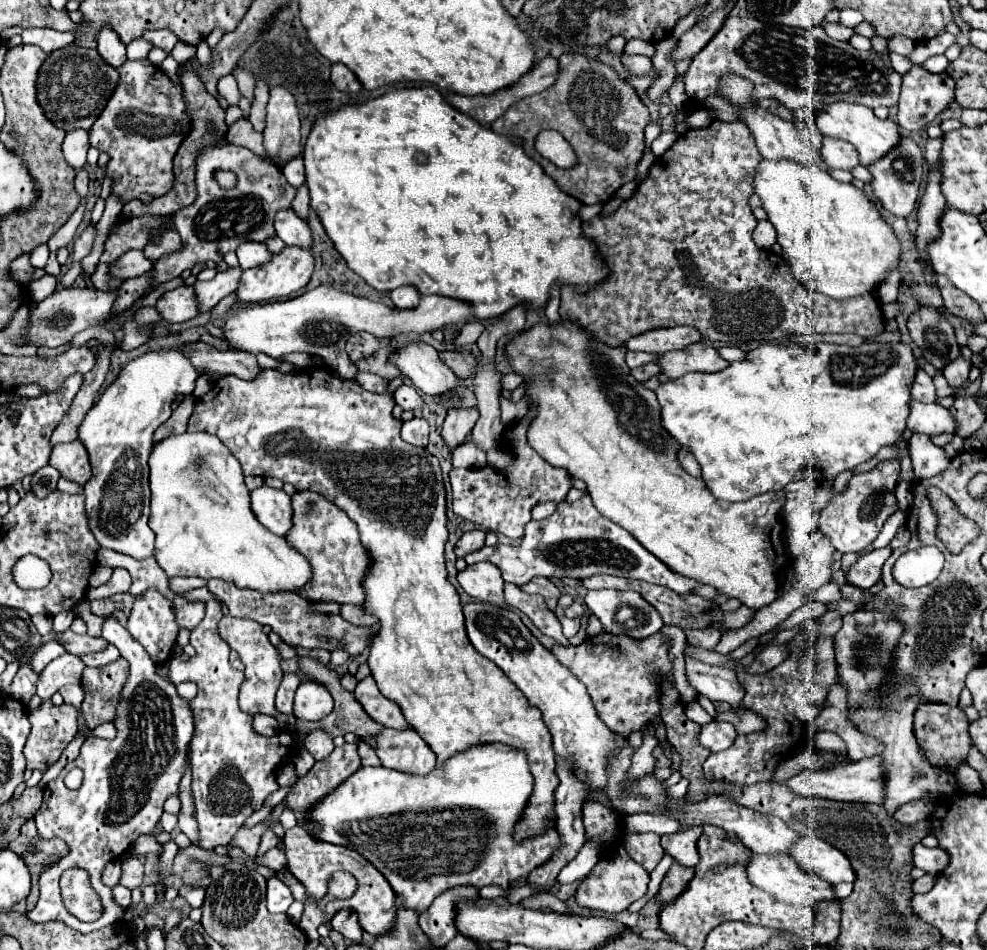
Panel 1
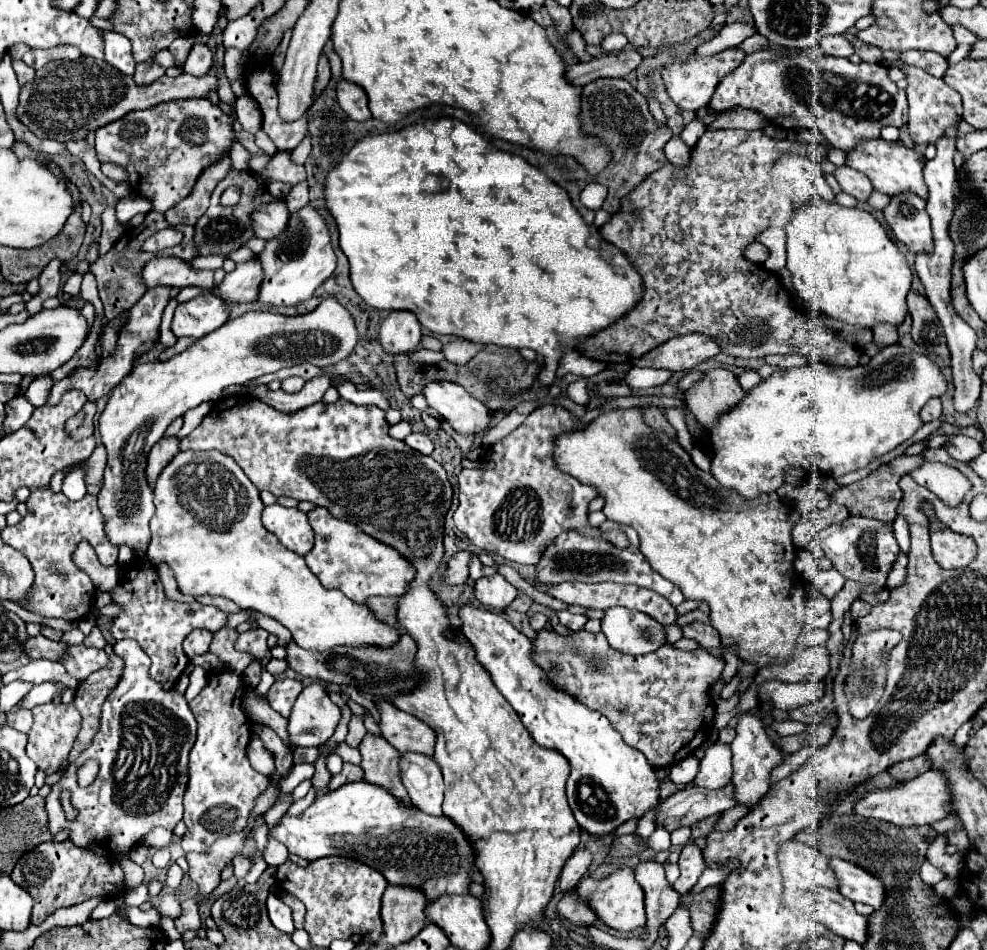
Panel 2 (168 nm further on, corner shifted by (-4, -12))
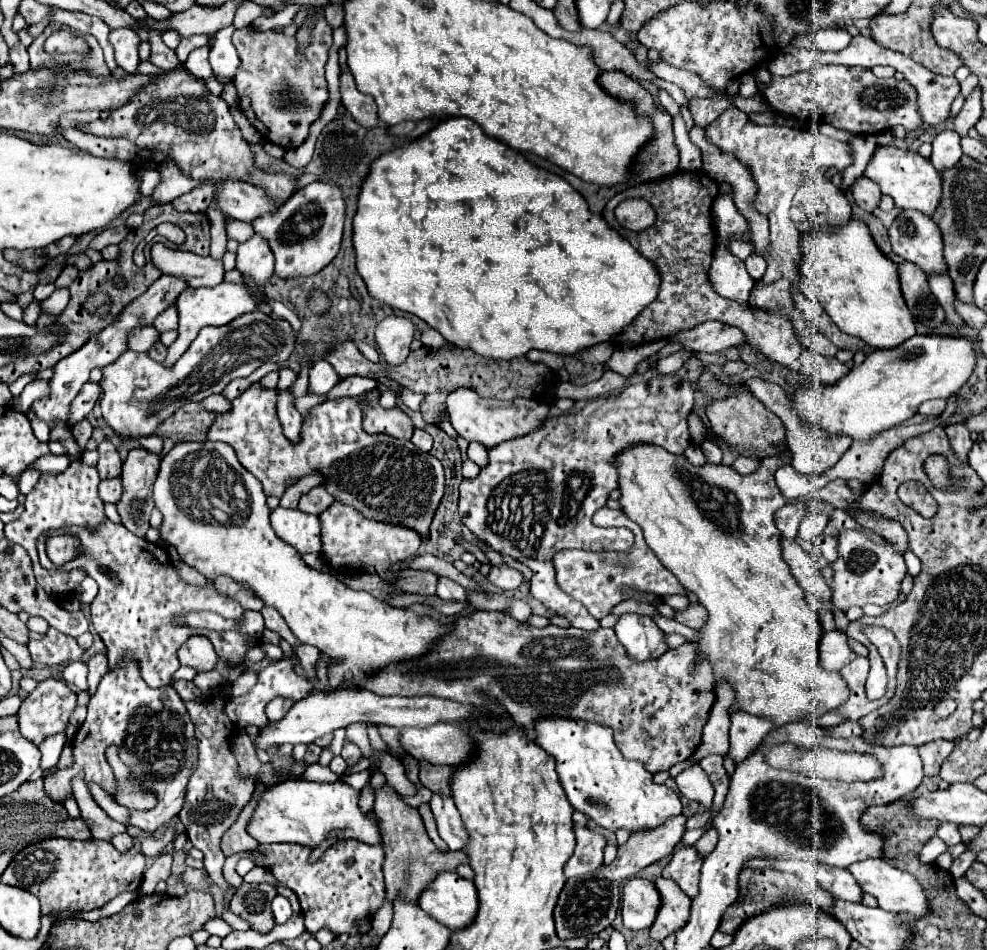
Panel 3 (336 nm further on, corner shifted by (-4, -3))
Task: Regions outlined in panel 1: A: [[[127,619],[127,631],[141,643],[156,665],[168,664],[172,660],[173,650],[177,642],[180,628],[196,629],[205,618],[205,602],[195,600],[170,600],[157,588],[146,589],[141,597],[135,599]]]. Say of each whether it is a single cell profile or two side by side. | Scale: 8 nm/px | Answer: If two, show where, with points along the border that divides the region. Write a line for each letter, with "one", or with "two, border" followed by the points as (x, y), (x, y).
A: two, border (176, 601), (174, 616), (175, 624), (179, 628)

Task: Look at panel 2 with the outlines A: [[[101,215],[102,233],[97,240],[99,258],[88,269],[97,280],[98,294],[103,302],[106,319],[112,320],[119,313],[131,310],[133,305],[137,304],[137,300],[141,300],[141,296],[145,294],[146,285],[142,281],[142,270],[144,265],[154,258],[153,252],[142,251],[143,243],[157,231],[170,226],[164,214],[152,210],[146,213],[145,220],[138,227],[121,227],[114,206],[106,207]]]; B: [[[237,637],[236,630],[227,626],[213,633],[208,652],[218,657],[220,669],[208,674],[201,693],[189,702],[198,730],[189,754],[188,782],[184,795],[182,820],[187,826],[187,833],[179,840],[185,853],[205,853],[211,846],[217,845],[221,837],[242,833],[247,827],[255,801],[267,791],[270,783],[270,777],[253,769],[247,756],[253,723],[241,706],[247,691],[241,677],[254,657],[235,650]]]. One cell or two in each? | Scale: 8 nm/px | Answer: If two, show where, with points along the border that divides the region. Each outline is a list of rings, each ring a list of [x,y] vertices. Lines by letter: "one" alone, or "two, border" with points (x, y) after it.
A: two, border (125, 228), (109, 250), (99, 256)
B: one

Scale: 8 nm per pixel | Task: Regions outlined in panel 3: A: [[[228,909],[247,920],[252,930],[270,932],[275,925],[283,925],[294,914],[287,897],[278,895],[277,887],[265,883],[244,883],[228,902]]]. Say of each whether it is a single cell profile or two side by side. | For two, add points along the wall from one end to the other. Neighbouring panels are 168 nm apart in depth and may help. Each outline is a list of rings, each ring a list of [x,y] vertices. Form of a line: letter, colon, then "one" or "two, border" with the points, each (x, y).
A: two, border (277, 894), (270, 903), (272, 917), (276, 924)

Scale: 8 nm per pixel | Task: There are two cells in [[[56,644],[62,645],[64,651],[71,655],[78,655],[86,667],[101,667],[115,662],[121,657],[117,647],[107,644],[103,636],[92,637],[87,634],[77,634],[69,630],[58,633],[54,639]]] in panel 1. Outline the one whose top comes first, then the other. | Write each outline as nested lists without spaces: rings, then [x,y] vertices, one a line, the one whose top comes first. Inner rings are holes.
[[[69,630],[58,633],[54,639],[56,644],[62,645],[64,651],[71,653],[71,655],[83,656],[86,653],[93,653],[105,649],[107,641],[103,639],[103,636],[92,637],[87,634],[77,634]]]
[[[107,644],[105,649],[101,651],[86,653],[86,655],[80,656],[82,664],[85,664],[86,667],[109,665],[109,663],[115,662],[119,657],[121,657],[121,654],[119,654],[117,647],[113,644]]]

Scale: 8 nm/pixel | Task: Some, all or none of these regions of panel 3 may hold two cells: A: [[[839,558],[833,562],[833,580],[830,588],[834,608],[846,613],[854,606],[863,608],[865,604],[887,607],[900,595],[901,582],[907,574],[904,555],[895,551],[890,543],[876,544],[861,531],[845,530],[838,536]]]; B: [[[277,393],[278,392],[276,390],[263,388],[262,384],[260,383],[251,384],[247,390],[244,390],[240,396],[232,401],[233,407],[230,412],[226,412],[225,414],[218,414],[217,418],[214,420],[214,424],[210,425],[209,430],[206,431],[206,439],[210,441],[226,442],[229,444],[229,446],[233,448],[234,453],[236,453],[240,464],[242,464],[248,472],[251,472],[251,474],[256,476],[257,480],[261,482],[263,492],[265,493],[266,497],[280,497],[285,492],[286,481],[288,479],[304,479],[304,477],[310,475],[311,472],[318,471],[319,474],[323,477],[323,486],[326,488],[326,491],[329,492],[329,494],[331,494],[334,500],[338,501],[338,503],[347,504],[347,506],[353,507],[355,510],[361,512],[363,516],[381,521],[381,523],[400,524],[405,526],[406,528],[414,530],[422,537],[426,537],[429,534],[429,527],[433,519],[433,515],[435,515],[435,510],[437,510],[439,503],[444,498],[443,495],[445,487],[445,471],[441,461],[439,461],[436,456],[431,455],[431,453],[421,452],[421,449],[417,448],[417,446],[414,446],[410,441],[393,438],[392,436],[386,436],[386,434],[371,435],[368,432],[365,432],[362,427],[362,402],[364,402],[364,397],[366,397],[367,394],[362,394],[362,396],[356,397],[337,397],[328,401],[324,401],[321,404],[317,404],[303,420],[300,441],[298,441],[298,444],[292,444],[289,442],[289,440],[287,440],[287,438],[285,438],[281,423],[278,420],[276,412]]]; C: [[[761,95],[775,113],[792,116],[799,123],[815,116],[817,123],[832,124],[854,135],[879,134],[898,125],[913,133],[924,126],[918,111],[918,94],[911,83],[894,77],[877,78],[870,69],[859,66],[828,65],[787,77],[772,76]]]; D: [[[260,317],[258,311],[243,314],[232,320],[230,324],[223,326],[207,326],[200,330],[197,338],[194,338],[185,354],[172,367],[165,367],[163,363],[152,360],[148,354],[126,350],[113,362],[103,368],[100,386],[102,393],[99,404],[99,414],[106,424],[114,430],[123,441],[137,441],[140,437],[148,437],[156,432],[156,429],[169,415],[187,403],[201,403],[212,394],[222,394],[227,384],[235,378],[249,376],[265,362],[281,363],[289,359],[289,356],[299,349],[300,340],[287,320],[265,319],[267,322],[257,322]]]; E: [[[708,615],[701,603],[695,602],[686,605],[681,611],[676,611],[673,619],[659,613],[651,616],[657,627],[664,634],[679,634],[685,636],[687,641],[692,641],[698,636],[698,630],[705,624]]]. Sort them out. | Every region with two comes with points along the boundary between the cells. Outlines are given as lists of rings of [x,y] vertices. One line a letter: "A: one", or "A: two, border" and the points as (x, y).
A: one
B: one
C: one
D: one
E: two, border (671, 619), (684, 625), (697, 631)

